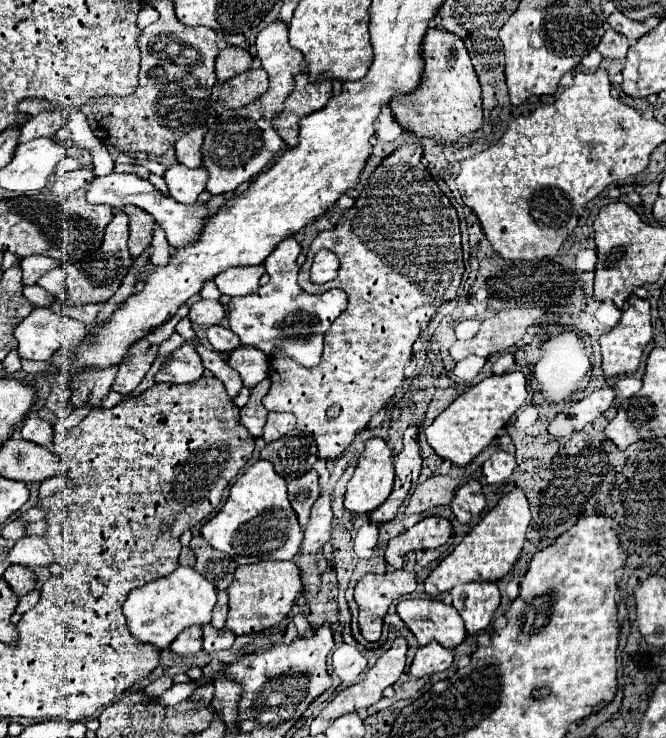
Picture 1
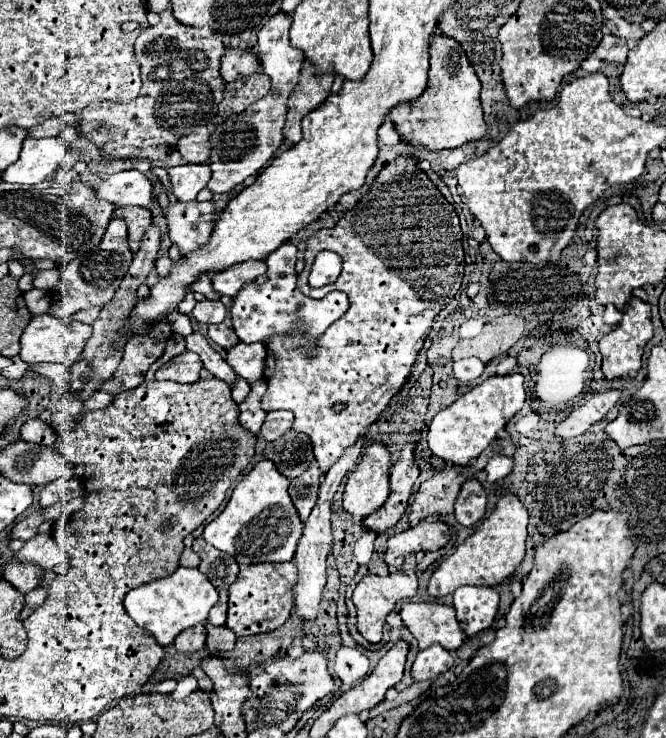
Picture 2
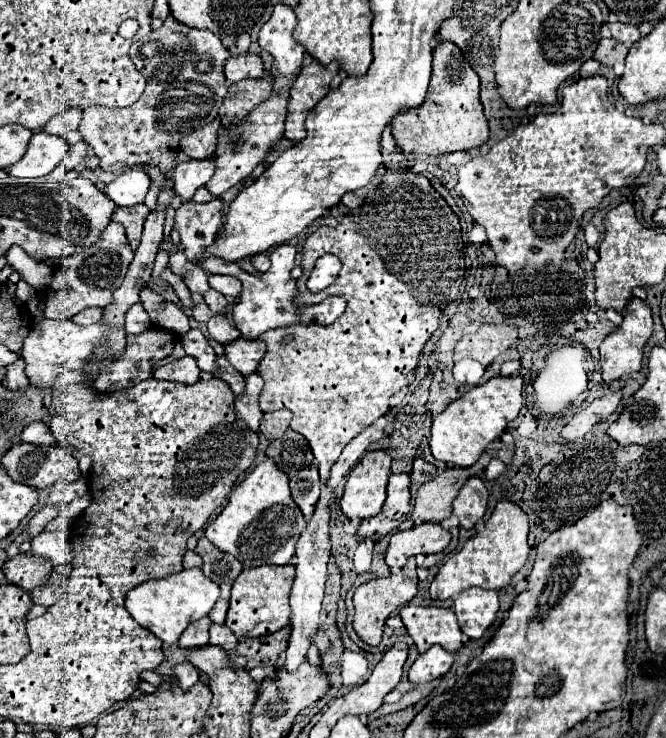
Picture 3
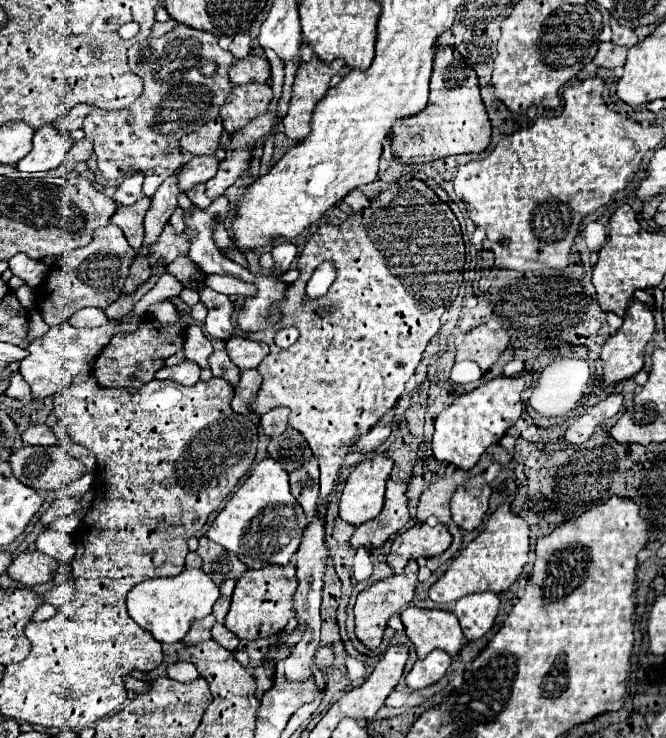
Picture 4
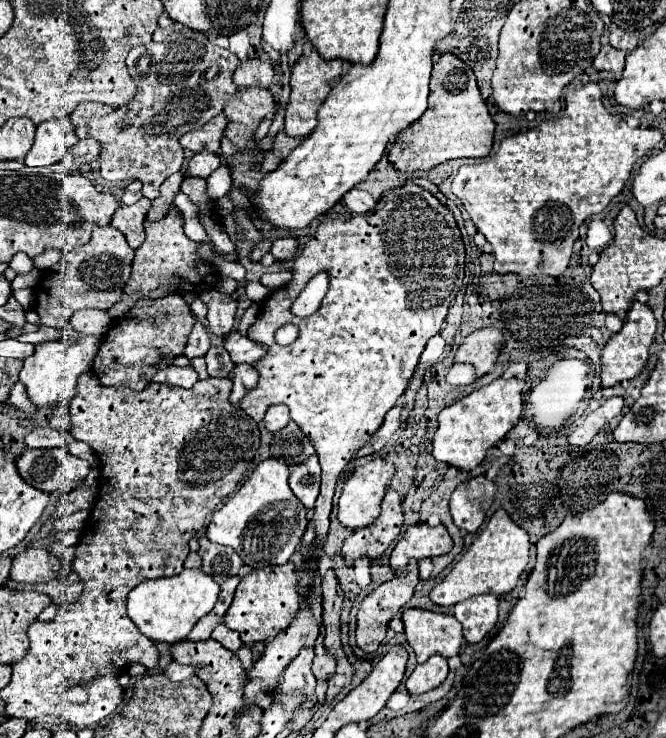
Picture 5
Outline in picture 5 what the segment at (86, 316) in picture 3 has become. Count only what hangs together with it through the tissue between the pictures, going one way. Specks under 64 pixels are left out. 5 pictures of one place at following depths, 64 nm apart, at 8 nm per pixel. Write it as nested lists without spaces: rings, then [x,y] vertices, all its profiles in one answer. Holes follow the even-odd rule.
[[[82,310],[72,316],[70,324],[76,332],[98,334],[98,332],[104,332],[112,324],[112,318],[104,310]]]

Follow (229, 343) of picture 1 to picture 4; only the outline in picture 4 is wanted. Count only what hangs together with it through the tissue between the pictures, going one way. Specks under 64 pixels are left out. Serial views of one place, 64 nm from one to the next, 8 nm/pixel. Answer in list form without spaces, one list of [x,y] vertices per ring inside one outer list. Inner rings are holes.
[[[204,288],[200,292],[200,300],[206,304],[208,308],[208,316],[206,316],[206,332],[212,338],[218,340],[230,340],[232,336],[236,336],[238,332],[234,330],[230,318],[234,312],[234,306],[230,302],[228,296],[214,292],[212,288]]]

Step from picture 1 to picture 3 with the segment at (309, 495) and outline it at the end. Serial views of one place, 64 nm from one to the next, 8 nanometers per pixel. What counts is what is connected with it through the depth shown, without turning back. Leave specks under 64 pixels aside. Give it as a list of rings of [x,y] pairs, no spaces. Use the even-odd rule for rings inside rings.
[[[316,466],[302,468],[296,476],[290,478],[290,490],[292,490],[294,502],[298,504],[304,518],[308,520],[312,516],[312,512],[316,508],[316,502],[318,502],[318,496],[320,496],[318,468]]]

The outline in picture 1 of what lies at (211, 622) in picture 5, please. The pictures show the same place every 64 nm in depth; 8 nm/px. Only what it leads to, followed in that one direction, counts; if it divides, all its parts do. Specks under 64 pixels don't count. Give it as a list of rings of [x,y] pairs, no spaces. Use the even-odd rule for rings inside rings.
[[[188,628],[184,630],[170,646],[170,650],[178,656],[190,656],[202,650],[202,628]]]

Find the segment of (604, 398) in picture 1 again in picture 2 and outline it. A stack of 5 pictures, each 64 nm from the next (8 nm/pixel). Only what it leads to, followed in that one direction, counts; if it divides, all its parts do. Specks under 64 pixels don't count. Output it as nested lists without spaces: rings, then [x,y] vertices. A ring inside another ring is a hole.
[[[608,390],[602,394],[592,394],[580,408],[574,408],[568,412],[568,416],[556,426],[556,436],[570,440],[588,430],[594,422],[602,420],[606,412],[616,404],[620,396],[620,390]]]

